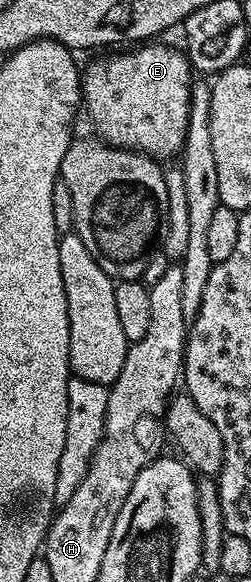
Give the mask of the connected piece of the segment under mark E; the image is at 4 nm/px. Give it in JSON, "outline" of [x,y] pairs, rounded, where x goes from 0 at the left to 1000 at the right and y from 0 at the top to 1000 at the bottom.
{"outline":[[[562,77],[542,84],[498,84],[486,95],[434,95],[422,101],[386,101],[355,117],[335,117],[323,137],[323,168],[331,172],[331,191],[355,196],[355,204],[371,210],[382,237],[422,244],[442,253],[490,253],[522,259],[562,259],[578,266],[602,266],[629,277],[661,277],[685,270],[717,268],[721,253],[737,247],[737,230],[745,229],[745,208],[753,206],[753,189],[761,187],[761,153],[777,141],[777,124],[753,113],[753,98],[733,86],[689,81],[610,81],[625,77]]]}

